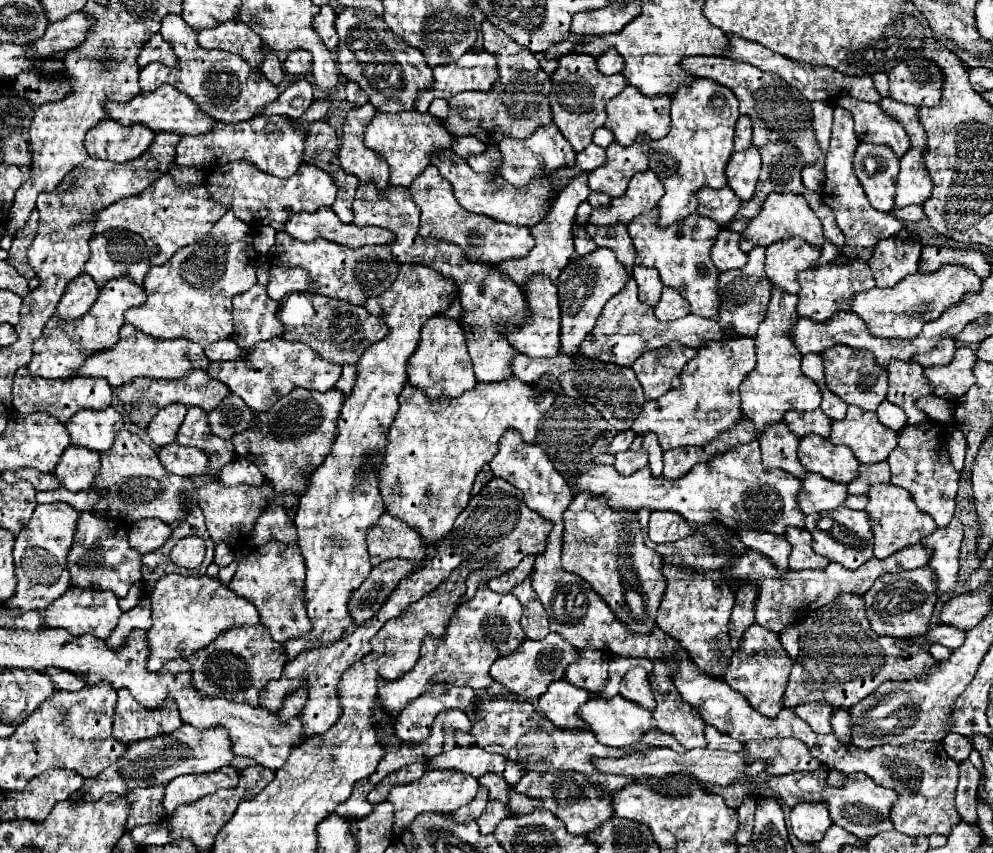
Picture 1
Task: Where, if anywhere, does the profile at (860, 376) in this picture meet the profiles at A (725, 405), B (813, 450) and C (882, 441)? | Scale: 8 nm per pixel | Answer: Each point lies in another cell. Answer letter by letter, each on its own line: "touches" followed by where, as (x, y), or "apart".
A: apart
B: apart
C: touches (860, 408)

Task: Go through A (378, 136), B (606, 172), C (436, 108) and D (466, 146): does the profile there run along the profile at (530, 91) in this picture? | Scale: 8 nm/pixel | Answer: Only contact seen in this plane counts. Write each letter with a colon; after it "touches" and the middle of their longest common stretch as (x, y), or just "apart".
A: touches (447, 129)
B: apart
C: touches (448, 110)
D: touches (472, 135)

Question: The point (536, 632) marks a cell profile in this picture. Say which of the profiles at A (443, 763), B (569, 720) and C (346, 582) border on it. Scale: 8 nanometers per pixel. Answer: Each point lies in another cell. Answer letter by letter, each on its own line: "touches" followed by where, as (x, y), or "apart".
A: apart
B: apart
C: apart

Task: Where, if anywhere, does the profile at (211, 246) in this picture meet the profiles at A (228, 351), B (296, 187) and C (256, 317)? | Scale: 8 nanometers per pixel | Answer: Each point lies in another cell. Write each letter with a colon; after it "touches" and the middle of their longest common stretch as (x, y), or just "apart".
A: touches (218, 340)
B: touches (240, 218)
C: touches (231, 307)

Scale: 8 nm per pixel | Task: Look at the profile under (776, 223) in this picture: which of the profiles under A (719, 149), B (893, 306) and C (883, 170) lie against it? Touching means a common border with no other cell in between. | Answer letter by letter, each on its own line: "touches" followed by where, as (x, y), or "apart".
A: apart
B: apart
C: apart

